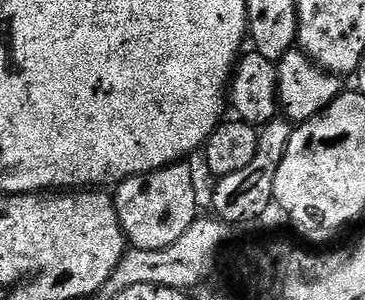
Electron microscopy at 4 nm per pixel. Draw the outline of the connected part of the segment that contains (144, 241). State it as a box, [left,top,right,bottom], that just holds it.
[112,161,200,251]

